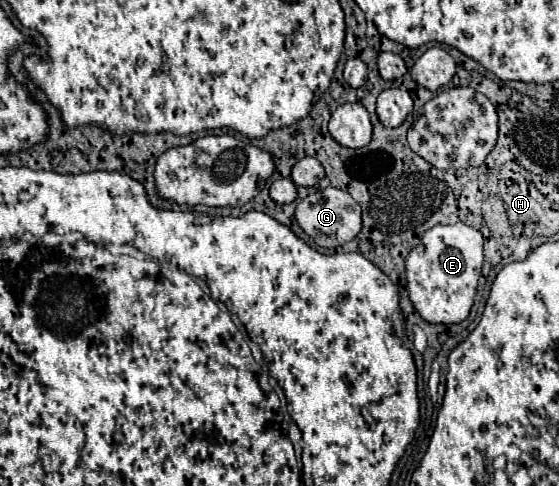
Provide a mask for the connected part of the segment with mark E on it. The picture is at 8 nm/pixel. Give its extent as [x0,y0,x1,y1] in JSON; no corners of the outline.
[405,224,483,324]

